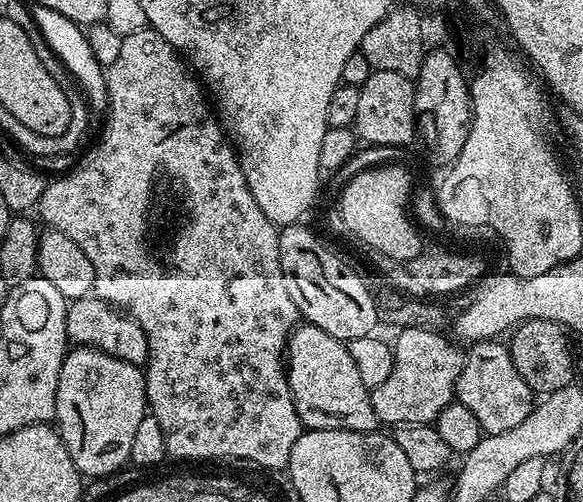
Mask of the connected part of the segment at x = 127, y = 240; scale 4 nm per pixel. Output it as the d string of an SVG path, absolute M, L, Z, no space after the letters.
M145 27L124 37L121 54L107 68L106 76L108 121L100 144L81 161L73 173L45 184L38 206L39 220L44 220L45 226L62 231L62 235L70 235L70 239L74 239L74 243L86 251L86 259L90 259L96 276L95 296L119 307L138 322L142 331L146 331L148 363L144 369L144 382L148 409L162 427L169 454L173 458L189 457L192 461L208 461L211 457L241 457L264 469L287 470L290 451L294 451L294 443L298 443L302 432L286 368L286 346L292 330L298 324L298 314L294 299L290 299L290 291L286 291L286 279L282 275L282 263L278 255L278 227L262 213L262 207L258 207L254 195L248 190L239 154L212 110L203 84L162 35Z

